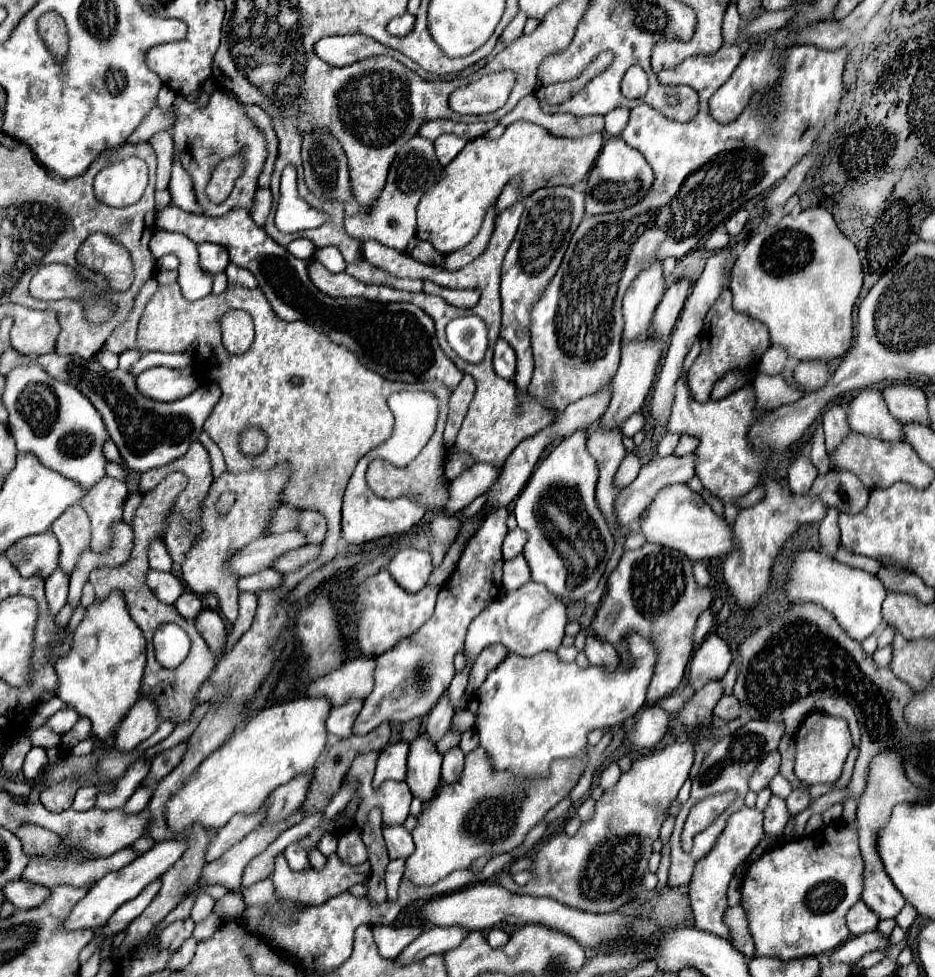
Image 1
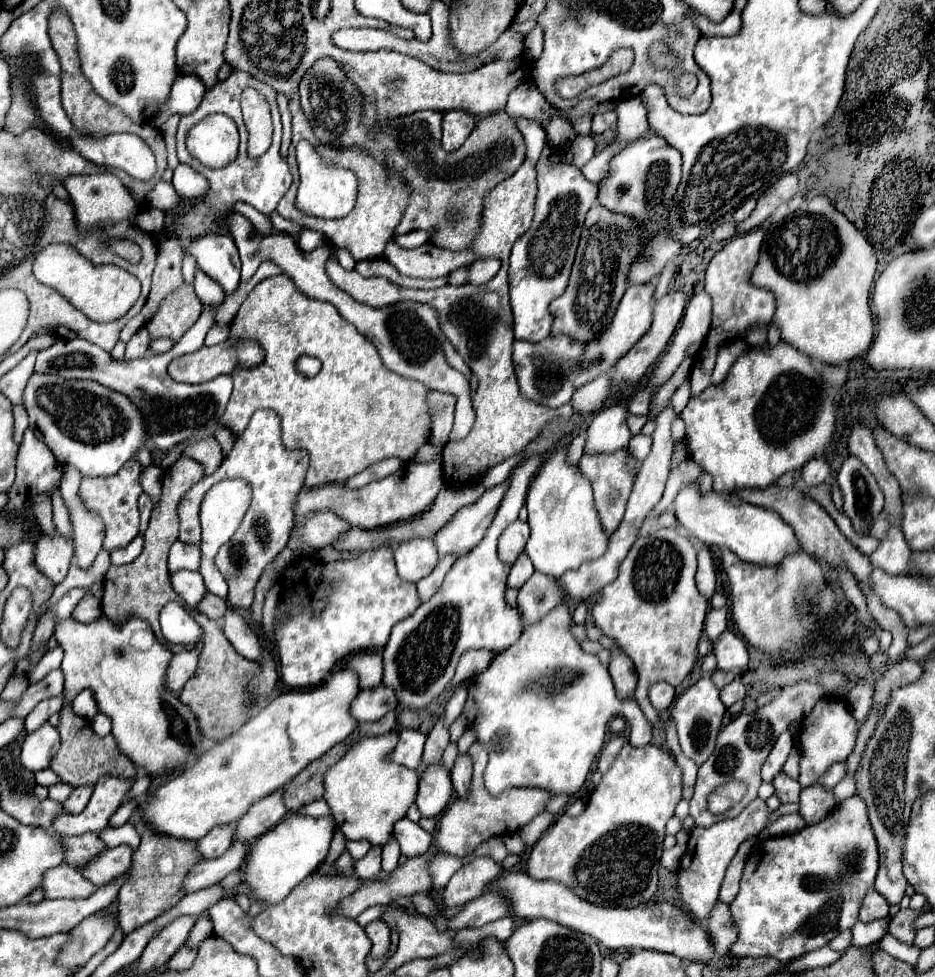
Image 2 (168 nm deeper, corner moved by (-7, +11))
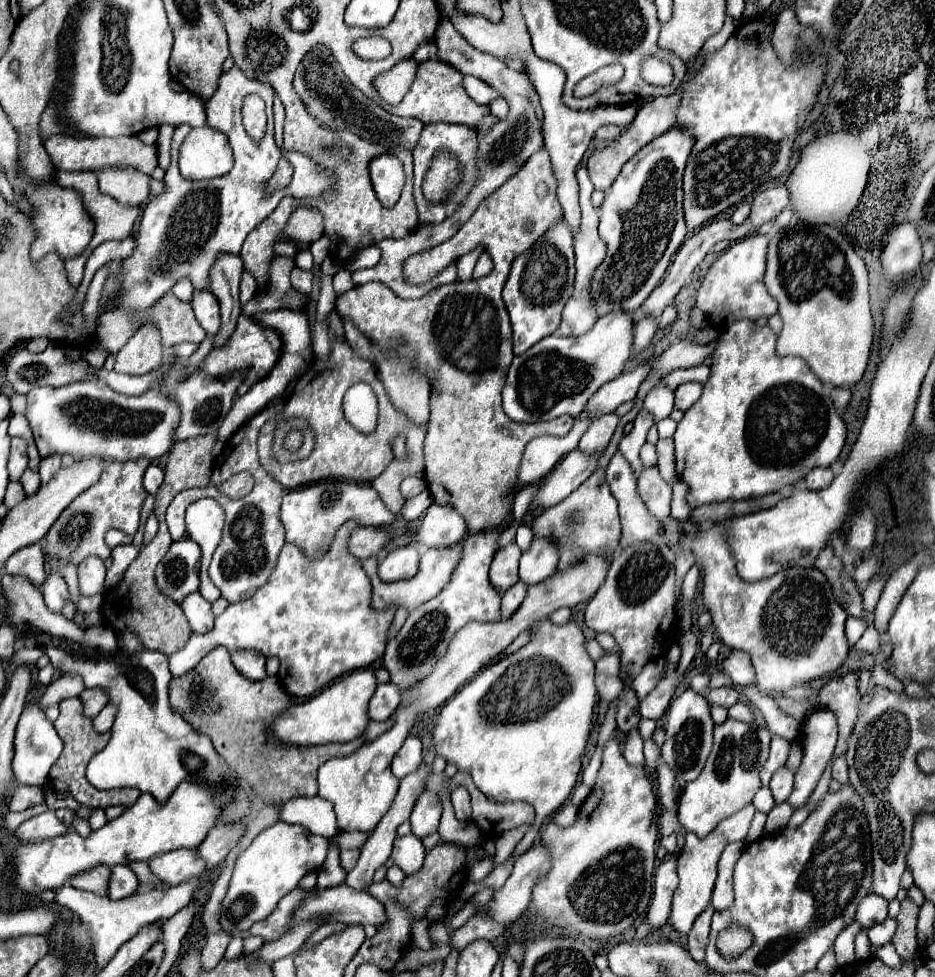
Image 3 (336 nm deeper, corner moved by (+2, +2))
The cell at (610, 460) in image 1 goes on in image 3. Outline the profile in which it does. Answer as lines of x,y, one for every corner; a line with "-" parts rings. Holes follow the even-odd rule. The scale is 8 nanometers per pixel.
597,469
587,481
581,483
567,499
557,503
555,507
545,509
533,523
533,531
543,537
551,537
559,545
559,571
563,567
571,567
571,563
579,561
583,555
591,551
611,551
619,545
621,523
617,515
615,497
609,491
605,471

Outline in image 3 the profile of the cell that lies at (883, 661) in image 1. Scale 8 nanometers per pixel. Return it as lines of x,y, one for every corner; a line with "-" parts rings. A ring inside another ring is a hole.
847,673
843,677
833,677
821,691
819,691
819,705
833,711
839,721
839,741
833,753
833,759
845,755
847,739
853,731
853,725
859,715
859,689
857,689
859,673

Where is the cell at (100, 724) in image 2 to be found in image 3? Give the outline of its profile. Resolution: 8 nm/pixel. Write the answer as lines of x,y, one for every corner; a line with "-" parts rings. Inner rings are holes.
109,705
93,719
93,729
97,733
107,733
111,729
111,723
113,723
113,717
115,717
115,709
111,709

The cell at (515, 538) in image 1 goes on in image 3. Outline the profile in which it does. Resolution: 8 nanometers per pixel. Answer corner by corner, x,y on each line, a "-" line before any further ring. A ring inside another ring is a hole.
515,541
509,543
507,547
497,549
489,571
491,585
495,585
499,591
507,591
507,587
515,585
519,581
519,575
517,575
519,557
521,557
521,549
517,547

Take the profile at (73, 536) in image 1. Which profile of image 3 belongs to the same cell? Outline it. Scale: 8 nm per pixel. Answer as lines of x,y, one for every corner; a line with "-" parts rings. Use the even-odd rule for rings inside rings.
87,557
77,567
79,573
79,591
81,595
97,595
103,591
105,583
105,565
99,557

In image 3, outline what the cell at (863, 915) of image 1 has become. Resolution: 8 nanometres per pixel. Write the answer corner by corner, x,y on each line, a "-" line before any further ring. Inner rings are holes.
869,893
857,907
857,915
855,915
855,921
863,927
863,929
869,929
881,921
885,921
887,917
887,903
883,897
875,895
875,893

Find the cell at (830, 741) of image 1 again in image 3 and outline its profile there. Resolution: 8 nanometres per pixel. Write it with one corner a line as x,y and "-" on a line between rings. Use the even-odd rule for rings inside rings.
829,709
813,711
803,723
803,761
795,773
793,793
789,797
791,807
803,807
813,793
819,777
833,757
837,743
837,719

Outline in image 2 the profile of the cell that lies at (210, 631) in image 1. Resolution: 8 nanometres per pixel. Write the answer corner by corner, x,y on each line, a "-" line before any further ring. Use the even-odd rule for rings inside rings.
230,608
224,614
222,630
240,656
244,656
246,660
254,660
254,662
262,658
264,648
262,648
260,636
256,636
256,632
250,628
250,624
236,610

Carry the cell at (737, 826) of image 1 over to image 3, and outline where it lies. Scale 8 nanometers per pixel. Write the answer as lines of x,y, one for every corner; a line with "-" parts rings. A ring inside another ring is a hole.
745,805
741,811
737,811
735,815
723,819
723,823
719,823
719,827
715,827
715,831
711,831
707,837
697,837
695,833
687,833
685,835
685,845
683,851
677,857
677,871
679,871
679,887
675,889
673,895
673,905
671,905
671,925
675,931
679,933
689,933
693,921
697,919
697,915
709,905
711,901
711,893
713,893
713,885
717,879
717,861
721,851
735,841
745,841
747,831
751,827
751,819
753,819
755,807
753,805

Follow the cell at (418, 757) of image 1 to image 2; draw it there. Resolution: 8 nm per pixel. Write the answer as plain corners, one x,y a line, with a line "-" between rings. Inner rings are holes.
432,764
420,778
416,806
426,818
440,816
454,796
450,772
442,764

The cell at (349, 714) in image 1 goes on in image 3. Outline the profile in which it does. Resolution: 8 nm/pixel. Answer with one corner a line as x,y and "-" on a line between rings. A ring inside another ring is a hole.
385,683
385,685
377,685
371,701
369,701
369,709
367,715
371,721
385,721
395,707
401,703
401,695
399,695
399,687
395,687
393,683

